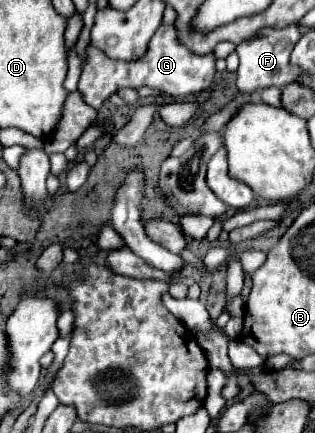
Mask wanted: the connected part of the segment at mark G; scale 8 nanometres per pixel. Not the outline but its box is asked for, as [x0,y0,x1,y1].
[77,26,215,110]

